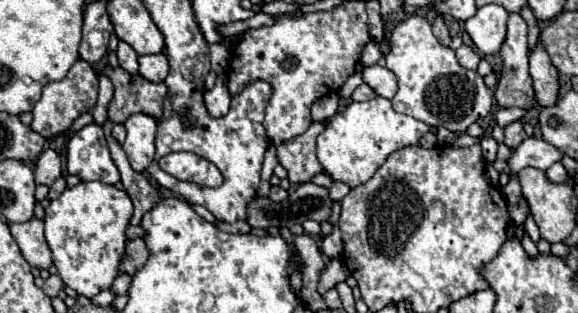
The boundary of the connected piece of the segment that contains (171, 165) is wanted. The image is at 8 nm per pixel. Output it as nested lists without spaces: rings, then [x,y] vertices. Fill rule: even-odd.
[[[171,152],[159,160],[159,166],[167,174],[171,174],[183,182],[193,182],[197,186],[215,188],[215,186],[223,184],[223,176],[221,176],[219,168],[213,162],[209,162],[203,156],[197,156],[193,152]]]

